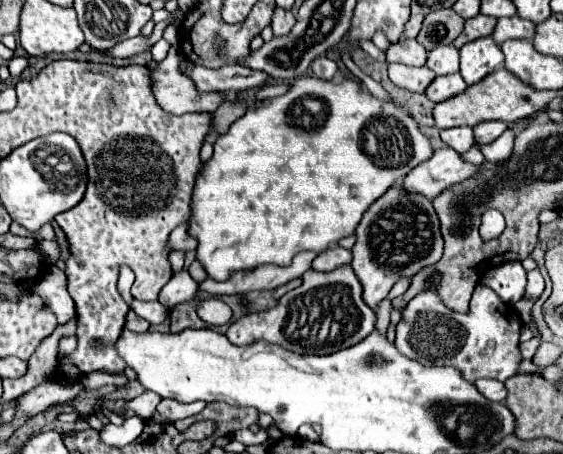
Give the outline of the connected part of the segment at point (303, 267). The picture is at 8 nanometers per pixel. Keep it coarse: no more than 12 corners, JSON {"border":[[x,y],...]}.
{"border":[[317,253],[295,255],[289,267],[261,265],[219,283],[199,283],[209,295],[277,289],[301,277]]}

